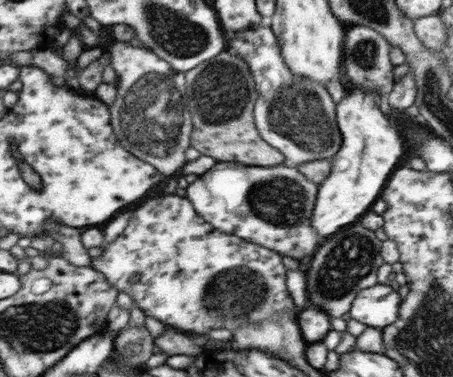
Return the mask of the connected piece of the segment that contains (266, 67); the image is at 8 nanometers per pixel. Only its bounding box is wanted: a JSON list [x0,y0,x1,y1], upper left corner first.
[230,25,339,168]

